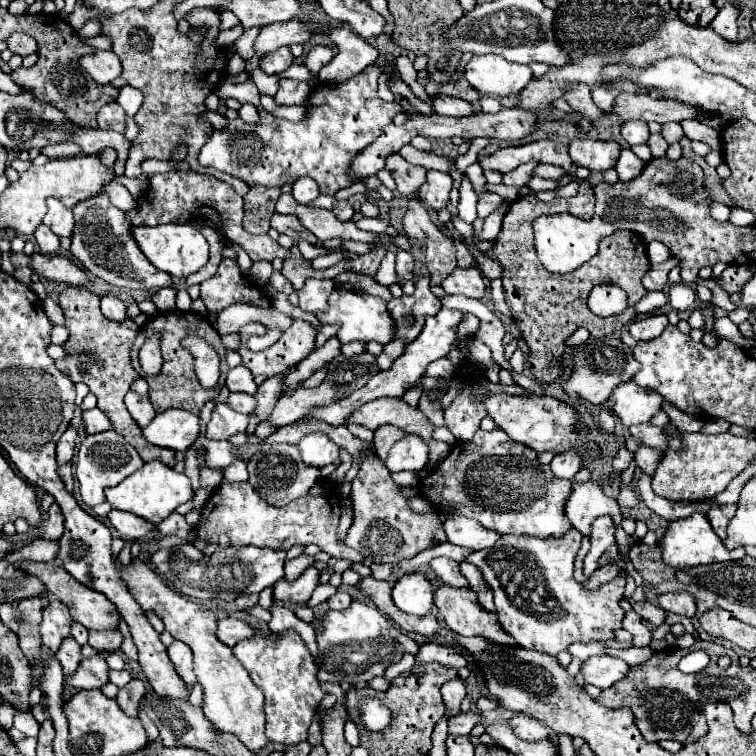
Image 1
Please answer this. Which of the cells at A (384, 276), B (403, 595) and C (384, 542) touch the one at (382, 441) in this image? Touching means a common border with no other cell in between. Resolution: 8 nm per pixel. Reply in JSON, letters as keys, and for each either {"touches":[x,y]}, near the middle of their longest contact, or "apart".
{"A":"apart","B":"apart","C":{"touches":[379,456]}}

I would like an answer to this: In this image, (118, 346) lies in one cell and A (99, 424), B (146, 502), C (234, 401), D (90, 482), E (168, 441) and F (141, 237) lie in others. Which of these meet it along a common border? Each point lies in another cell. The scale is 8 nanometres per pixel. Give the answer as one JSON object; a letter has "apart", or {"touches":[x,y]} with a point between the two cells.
{"A":{"touches":[105,415]},"B":{"touches":[159,461]},"C":"apart","D":{"touches":[129,443]},"E":{"touches":[153,443]},"F":"apart"}

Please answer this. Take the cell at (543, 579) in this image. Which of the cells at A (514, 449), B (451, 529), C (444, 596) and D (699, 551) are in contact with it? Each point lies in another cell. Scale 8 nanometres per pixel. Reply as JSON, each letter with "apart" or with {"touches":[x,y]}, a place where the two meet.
{"A":{"touches":[535,536]},"B":{"touches":[486,547]},"C":{"touches":[505,630]},"D":"apart"}

